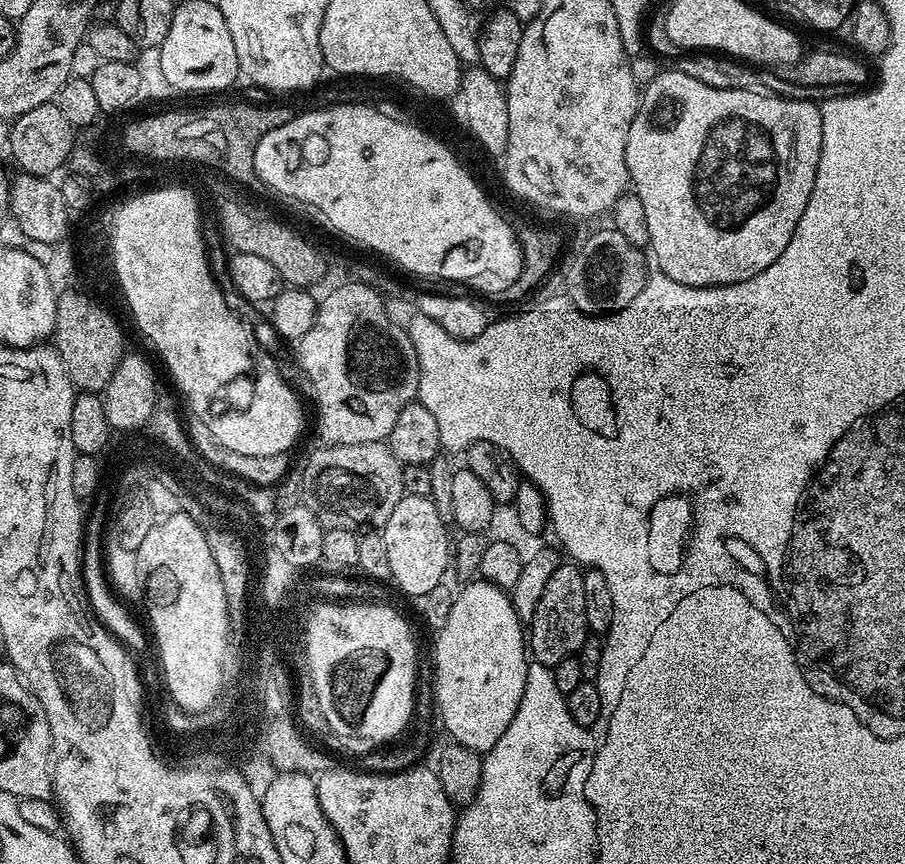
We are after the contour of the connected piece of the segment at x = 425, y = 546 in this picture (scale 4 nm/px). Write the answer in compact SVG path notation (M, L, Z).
M405 494L394 506L394 514L385 522L382 535L386 538L386 555L390 557L391 583L397 584L409 598L426 594L445 579L450 572L449 525L444 524L435 503L426 496Z

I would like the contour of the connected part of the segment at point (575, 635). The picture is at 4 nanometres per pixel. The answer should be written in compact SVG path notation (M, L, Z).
M561 562L554 574L550 574L550 582L546 582L546 590L542 590L542 599L538 601L538 610L534 610L526 628L526 644L533 661L544 663L546 667L553 669L563 659L577 655L589 640L583 581L584 572L572 562Z

